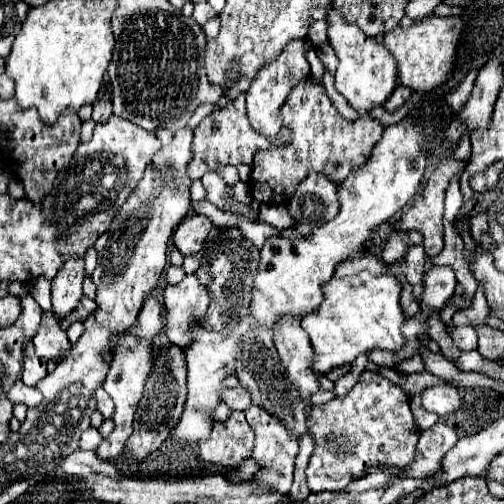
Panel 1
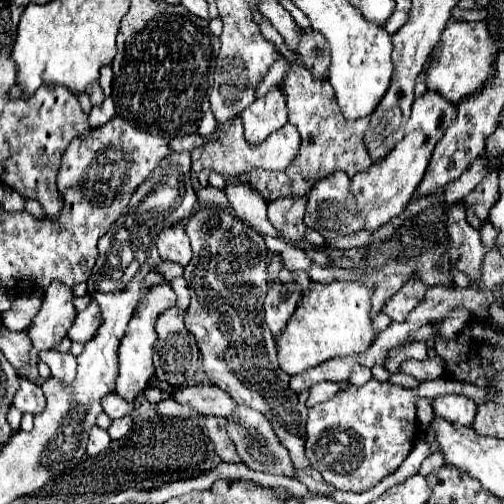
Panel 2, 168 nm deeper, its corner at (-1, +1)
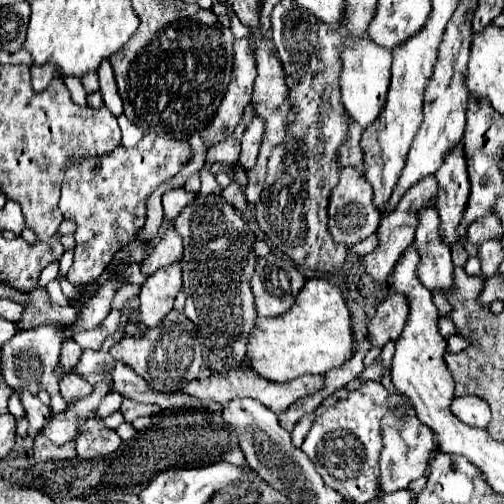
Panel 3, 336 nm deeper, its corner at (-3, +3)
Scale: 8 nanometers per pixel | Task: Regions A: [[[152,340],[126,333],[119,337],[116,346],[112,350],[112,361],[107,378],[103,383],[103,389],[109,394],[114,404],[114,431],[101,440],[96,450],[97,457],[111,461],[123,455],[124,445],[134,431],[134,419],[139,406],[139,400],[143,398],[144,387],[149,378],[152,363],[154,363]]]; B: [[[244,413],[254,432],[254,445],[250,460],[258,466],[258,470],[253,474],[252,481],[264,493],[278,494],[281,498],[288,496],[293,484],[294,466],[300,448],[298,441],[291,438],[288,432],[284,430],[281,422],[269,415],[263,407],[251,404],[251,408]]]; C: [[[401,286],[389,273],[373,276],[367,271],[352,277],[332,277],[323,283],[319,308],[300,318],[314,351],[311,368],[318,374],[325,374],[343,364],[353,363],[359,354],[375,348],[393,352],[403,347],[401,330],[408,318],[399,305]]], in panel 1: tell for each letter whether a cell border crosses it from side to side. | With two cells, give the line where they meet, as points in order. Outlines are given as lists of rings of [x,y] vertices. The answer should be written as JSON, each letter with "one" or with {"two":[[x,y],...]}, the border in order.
{"A":"one","B":"one","C":"one"}

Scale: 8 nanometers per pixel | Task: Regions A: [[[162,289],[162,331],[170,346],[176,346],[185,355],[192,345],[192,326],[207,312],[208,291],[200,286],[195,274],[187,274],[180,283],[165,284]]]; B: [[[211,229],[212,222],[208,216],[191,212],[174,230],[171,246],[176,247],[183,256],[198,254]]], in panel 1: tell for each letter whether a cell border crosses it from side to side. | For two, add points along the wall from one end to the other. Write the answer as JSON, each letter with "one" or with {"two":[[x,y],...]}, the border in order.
{"A":"one","B":"one"}

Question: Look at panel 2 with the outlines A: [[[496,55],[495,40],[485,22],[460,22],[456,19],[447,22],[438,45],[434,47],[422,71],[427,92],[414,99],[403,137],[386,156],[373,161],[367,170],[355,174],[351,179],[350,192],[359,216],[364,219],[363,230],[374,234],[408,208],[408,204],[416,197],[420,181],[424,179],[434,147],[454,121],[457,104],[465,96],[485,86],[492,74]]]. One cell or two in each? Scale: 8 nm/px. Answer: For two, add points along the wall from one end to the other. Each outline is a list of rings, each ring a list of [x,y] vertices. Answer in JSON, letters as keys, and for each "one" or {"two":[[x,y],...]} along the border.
{"A":{"two":[[427,90],[431,89],[439,93],[456,105]]}}

